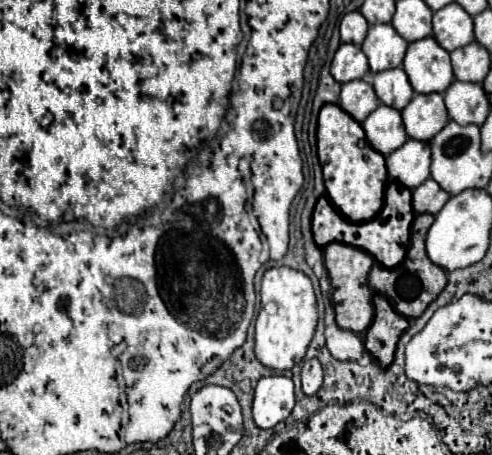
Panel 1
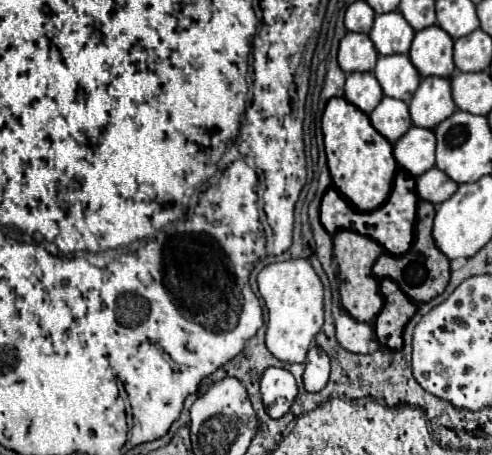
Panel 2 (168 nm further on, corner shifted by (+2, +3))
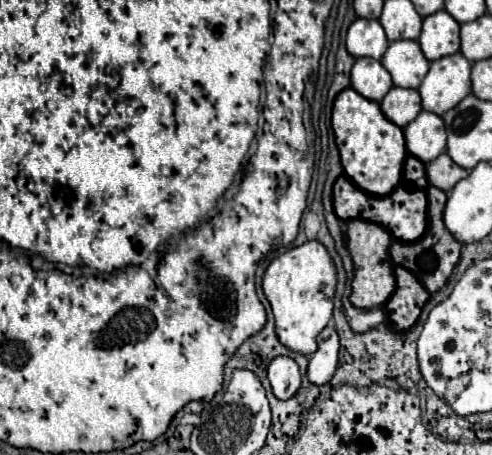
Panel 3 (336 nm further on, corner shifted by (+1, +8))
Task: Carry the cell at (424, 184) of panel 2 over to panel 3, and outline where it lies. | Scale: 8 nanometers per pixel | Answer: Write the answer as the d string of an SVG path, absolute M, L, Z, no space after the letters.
M447 154L437 156L437 160L431 160L427 164L427 180L431 186L449 192L459 180L463 180L469 172L463 168L457 168L457 164L453 164L453 160L449 160Z

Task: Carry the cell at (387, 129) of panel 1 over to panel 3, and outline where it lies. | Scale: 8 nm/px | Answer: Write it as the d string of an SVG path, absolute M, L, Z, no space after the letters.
M395 86L385 94L385 98L379 102L379 106L387 120L397 124L399 128L405 128L421 112L421 98L419 98L417 90Z

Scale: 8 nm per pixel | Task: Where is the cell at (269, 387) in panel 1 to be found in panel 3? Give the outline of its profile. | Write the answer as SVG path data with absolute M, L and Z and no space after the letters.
M277 356L275 360L271 360L271 364L267 368L267 378L271 382L275 398L279 398L279 400L293 398L301 386L301 376L299 376L297 364L285 356Z

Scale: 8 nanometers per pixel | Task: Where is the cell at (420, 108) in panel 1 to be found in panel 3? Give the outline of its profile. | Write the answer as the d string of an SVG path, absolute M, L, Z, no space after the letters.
M459 52L431 62L427 76L417 88L421 108L437 116L443 116L447 110L455 108L465 96L471 94L469 72L471 62L467 62Z

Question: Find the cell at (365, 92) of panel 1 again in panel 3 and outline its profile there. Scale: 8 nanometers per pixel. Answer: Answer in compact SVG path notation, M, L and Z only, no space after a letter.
M357 58L351 68L351 88L365 96L367 100L381 102L383 96L391 90L393 82L389 72L381 66L379 60Z

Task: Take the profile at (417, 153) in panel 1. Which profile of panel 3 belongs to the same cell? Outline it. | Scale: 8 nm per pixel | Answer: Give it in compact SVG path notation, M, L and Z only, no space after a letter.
M421 110L419 116L403 128L407 150L421 162L431 162L445 152L445 124L443 118Z

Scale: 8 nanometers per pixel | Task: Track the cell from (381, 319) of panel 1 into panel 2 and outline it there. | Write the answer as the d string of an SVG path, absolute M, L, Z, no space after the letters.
M382 279L382 295L384 295L384 307L380 315L376 317L376 337L380 345L390 347L390 349L400 349L404 345L402 333L410 317L416 313L418 305L404 297L400 293L400 287L394 281Z

